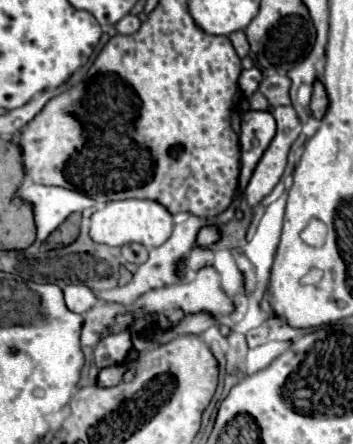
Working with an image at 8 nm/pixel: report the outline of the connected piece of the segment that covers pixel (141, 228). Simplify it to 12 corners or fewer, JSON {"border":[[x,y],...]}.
{"border":[[146,199],[110,201],[90,217],[94,243],[152,249],[172,215]]}

